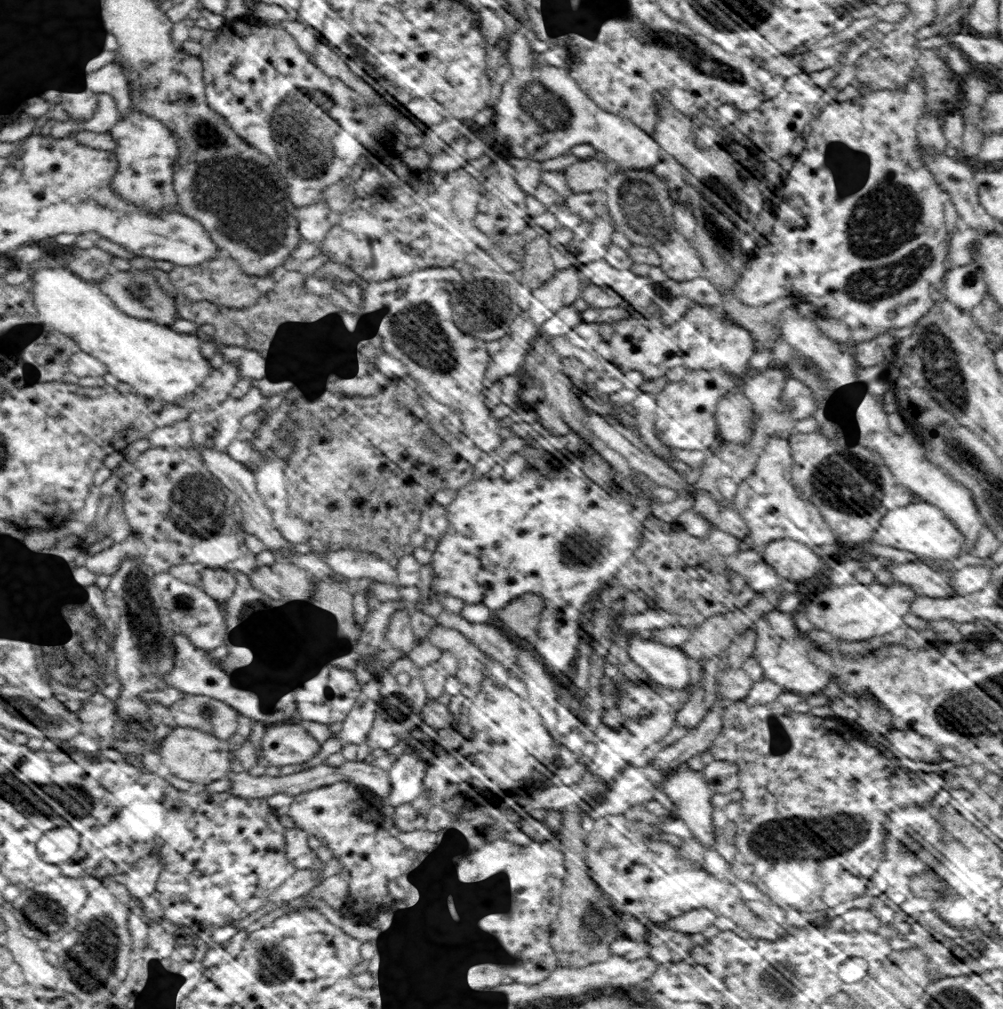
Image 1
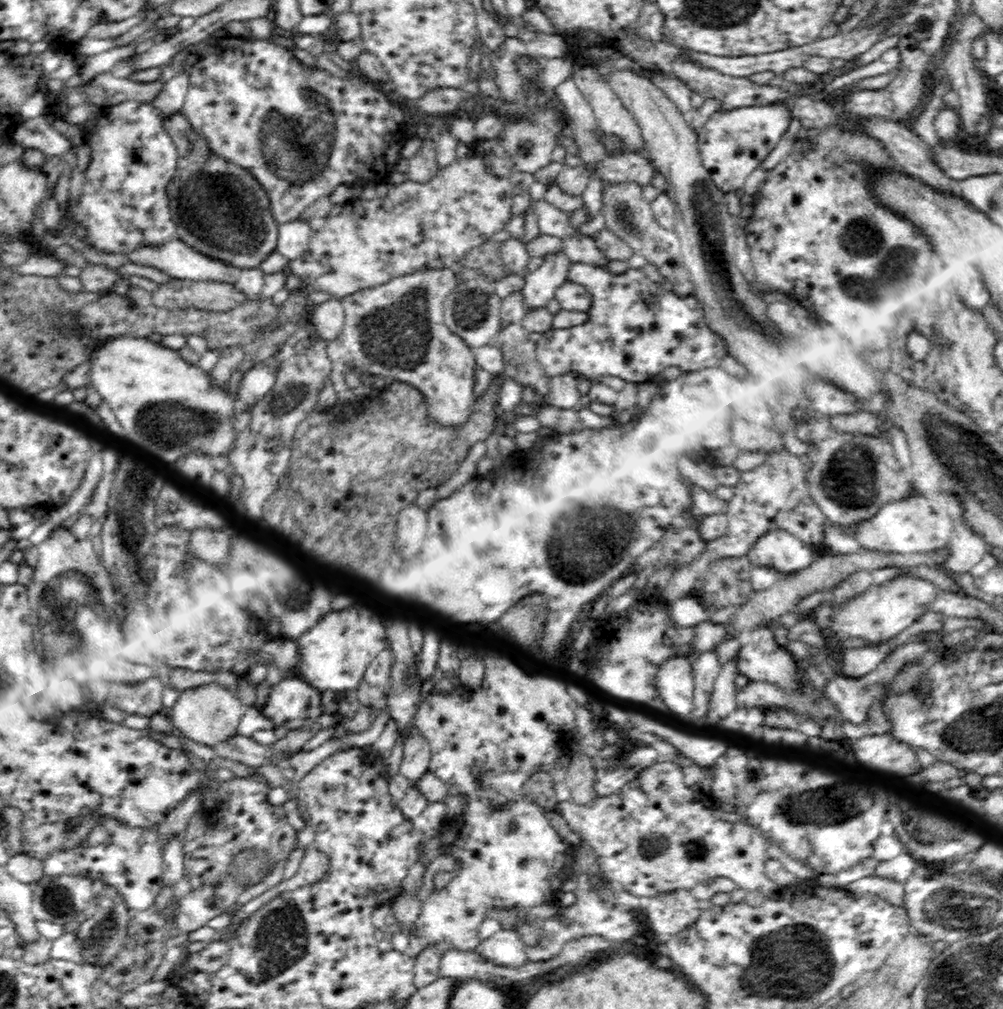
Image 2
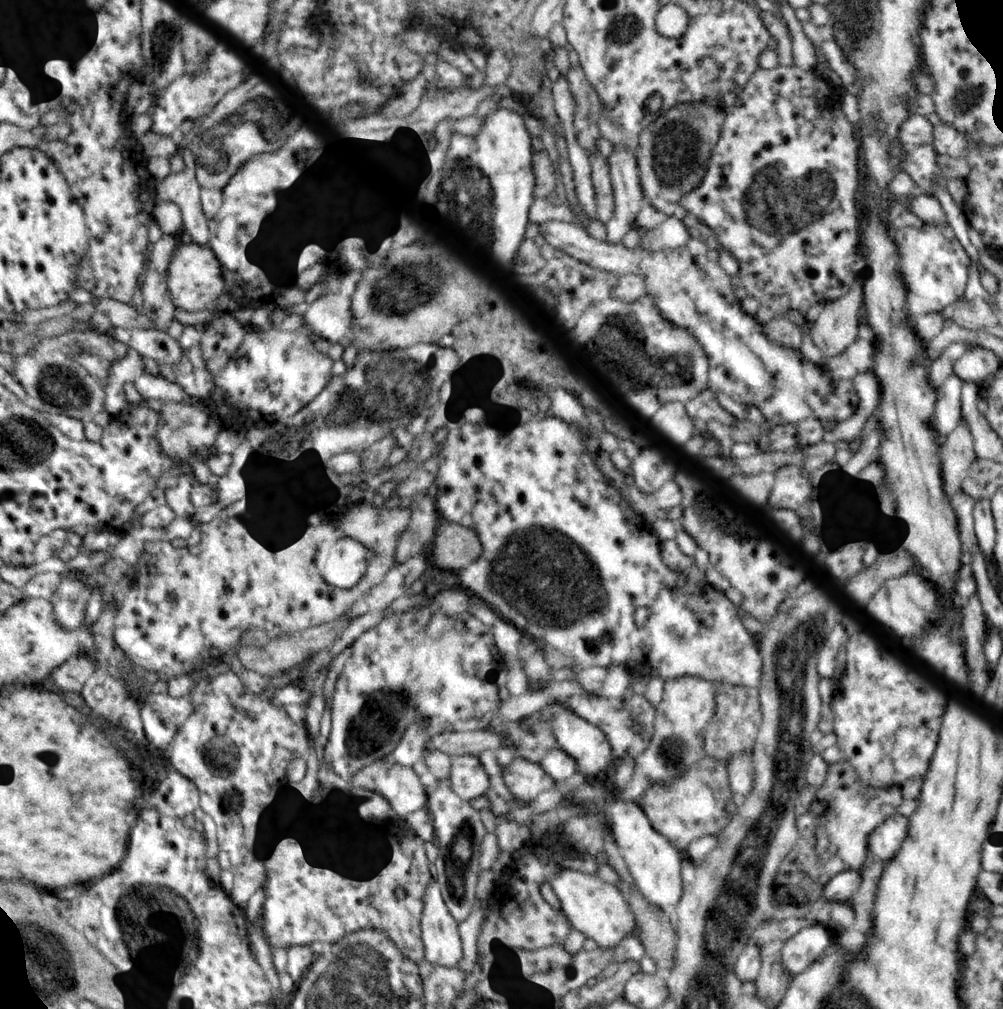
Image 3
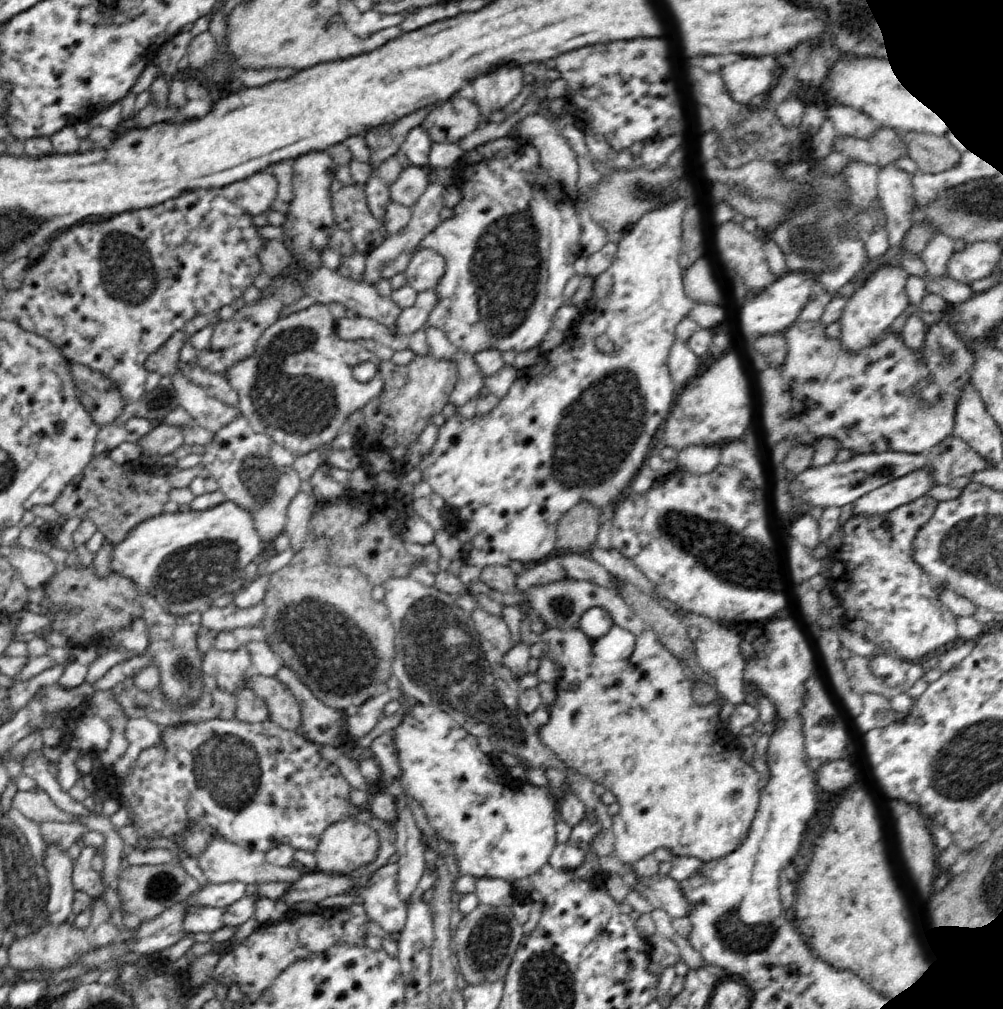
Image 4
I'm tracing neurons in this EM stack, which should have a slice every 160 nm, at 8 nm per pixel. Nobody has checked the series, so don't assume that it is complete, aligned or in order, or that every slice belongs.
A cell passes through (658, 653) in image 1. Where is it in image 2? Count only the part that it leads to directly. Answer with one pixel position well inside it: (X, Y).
(675, 681)

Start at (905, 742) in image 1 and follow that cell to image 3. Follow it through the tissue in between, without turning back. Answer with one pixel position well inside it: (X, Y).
(443, 947)

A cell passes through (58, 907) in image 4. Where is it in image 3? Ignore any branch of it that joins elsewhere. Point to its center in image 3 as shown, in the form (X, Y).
(239, 18)

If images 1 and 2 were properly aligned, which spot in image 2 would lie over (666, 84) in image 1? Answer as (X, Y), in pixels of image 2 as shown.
(656, 93)

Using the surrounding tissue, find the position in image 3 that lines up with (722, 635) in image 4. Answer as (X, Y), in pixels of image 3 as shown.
(332, 666)

